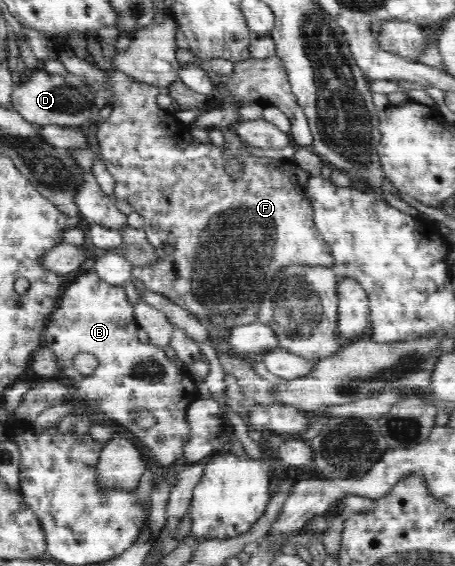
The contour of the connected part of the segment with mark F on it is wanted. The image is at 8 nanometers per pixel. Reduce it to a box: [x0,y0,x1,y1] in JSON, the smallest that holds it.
[59,46,335,330]

